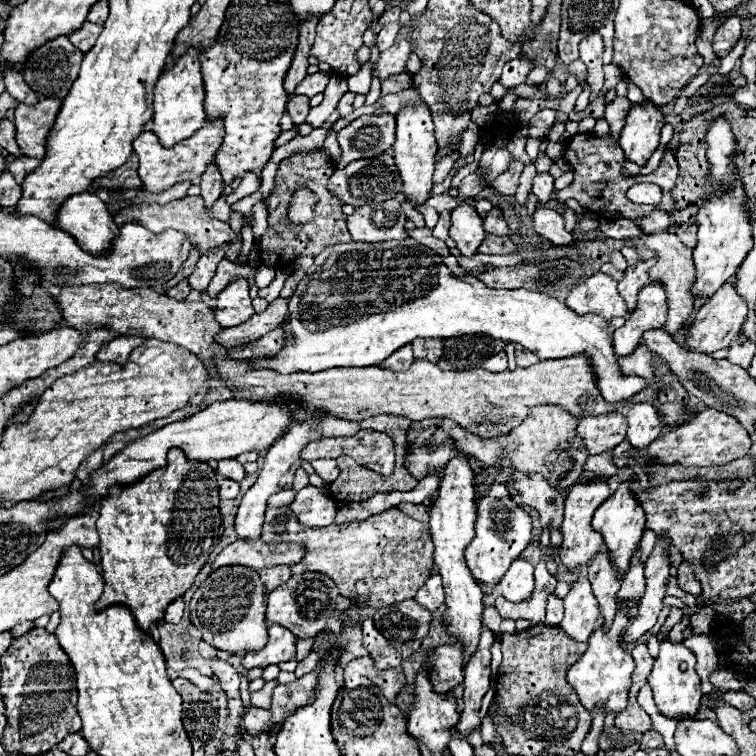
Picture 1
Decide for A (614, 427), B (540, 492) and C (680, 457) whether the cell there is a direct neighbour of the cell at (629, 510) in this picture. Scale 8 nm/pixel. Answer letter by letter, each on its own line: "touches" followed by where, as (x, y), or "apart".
A: apart
B: apart
C: apart

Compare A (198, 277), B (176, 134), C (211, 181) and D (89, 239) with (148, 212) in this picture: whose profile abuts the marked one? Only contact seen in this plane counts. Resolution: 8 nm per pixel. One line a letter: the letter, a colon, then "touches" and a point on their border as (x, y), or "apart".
A: touches (216, 247)
B: apart
C: touches (203, 202)
D: touches (115, 222)

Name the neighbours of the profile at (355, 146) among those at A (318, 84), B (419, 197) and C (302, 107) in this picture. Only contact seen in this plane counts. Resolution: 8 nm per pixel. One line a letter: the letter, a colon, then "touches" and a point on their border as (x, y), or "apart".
A: apart
B: touches (395, 133)
C: apart

